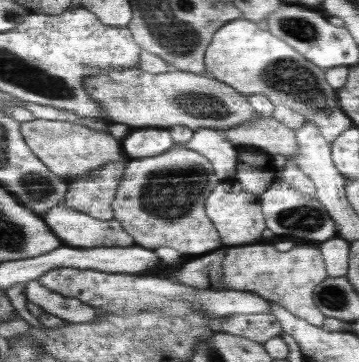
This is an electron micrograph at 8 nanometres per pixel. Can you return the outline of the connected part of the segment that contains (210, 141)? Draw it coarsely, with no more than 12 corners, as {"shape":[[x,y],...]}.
{"shape":[[218,129],[195,130],[174,145],[207,157],[220,181],[235,174],[236,152]]}

